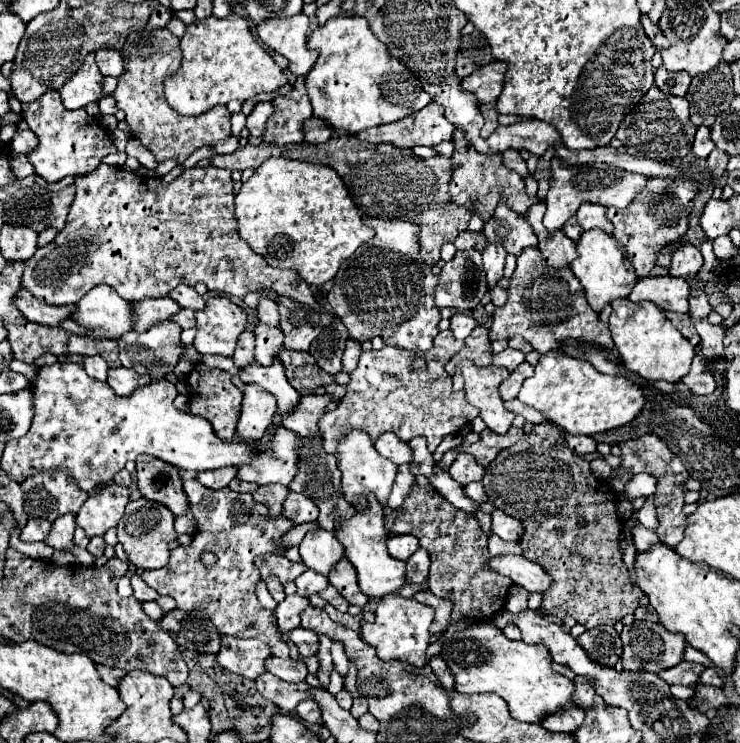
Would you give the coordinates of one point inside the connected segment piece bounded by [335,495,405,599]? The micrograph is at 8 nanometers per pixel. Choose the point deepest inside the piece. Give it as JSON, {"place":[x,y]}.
{"place":[364,537]}

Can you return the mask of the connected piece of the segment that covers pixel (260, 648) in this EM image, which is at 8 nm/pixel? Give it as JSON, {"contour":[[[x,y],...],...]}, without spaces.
{"contour":[[[225,635],[221,641],[221,651],[217,661],[223,669],[243,675],[247,679],[257,679],[263,675],[265,661],[271,657],[271,649],[259,639],[239,639]]]}

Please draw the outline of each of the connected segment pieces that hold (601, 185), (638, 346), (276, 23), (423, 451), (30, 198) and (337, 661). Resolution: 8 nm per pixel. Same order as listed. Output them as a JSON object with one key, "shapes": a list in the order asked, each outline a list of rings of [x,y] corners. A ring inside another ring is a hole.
{"shapes":[[[[553,157],[551,161],[551,175],[549,175],[549,191],[545,197],[545,217],[543,225],[549,233],[561,231],[565,221],[573,217],[581,203],[597,203],[605,207],[627,207],[633,197],[645,187],[647,177],[639,173],[627,173],[619,167],[611,167],[605,163],[593,163],[593,165],[569,165],[561,161],[559,157]]],[[[617,299],[611,303],[613,313],[609,319],[609,329],[613,335],[613,343],[619,349],[623,357],[623,365],[651,381],[671,381],[677,383],[683,375],[689,373],[691,361],[695,357],[693,345],[671,325],[671,321],[665,317],[665,313],[649,301],[643,301],[639,305]]],[[[303,13],[295,17],[263,21],[263,25],[257,27],[257,35],[269,49],[289,59],[291,73],[299,77],[305,77],[317,61],[319,53],[307,49],[309,19]]],[[[417,437],[409,443],[411,451],[413,451],[413,459],[409,463],[409,469],[413,475],[425,475],[425,477],[431,477],[435,471],[435,461],[433,461],[433,455],[429,453],[427,449],[427,441],[423,441],[423,437]]],[[[41,185],[19,189],[3,201],[3,223],[31,227],[41,233],[49,227],[63,229],[65,217],[75,197],[75,187],[69,185],[61,191],[49,191]]],[[[333,641],[331,646],[331,655],[333,658],[334,667],[342,675],[342,677],[345,678],[349,669],[349,661],[345,655],[343,644]]]]}

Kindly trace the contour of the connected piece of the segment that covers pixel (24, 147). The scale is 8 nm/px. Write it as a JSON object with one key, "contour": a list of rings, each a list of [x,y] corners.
{"contour":[[[17,129],[15,135],[13,135],[13,139],[11,139],[11,145],[9,147],[15,153],[27,155],[35,147],[35,143],[37,143],[37,137],[35,137],[33,131],[29,131],[29,129]]]}

